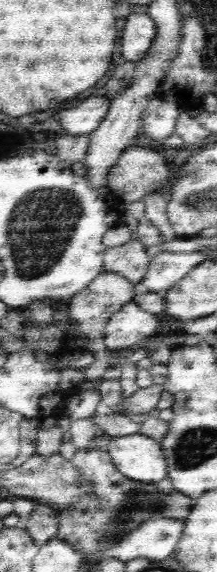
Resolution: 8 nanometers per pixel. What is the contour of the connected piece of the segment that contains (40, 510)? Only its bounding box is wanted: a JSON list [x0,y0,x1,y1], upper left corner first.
[24,503,59,545]

